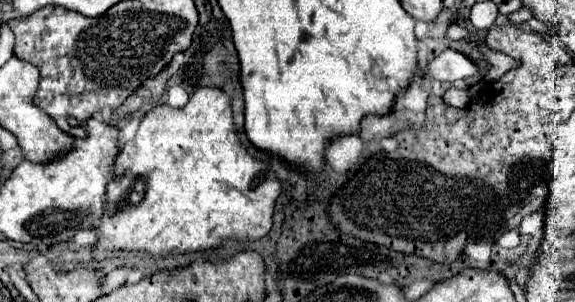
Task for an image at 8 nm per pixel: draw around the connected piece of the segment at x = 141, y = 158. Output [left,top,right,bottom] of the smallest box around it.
[93,88,281,262]

